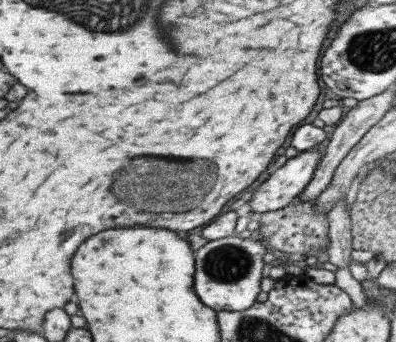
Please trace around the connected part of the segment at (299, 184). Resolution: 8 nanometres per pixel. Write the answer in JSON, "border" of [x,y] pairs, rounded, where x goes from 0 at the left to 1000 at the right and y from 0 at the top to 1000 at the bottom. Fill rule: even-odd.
{"border":[[[788,430],[727,462],[712,488],[689,500],[636,564],[626,591],[631,617],[649,632],[732,596],[788,523],[811,459],[801,430]]]}

